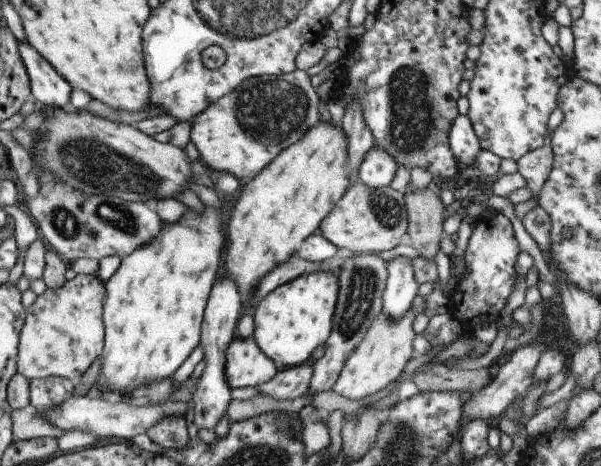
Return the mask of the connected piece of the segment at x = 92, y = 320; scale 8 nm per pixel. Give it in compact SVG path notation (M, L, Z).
M77 274L71 281L55 290L45 290L26 310L18 336L16 373L25 380L58 376L74 383L87 371L93 360L100 355L104 341L102 304L105 298L103 283L95 276Z

